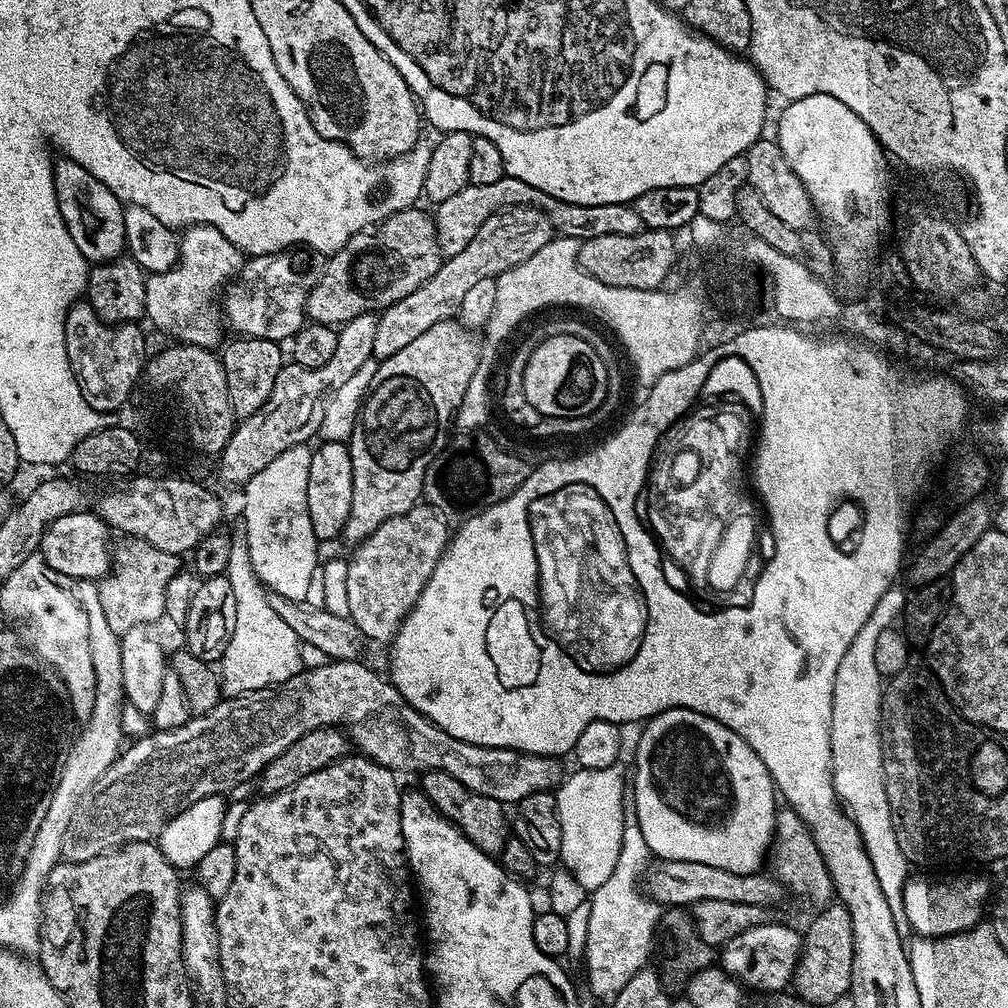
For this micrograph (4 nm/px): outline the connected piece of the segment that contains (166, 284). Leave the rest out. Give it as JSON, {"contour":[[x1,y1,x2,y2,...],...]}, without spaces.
{"contour":[[205,224,185,227,179,233,178,241,180,259,176,265,165,272,153,272,144,281,144,316,158,331,173,336,173,341,212,350,217,347,216,343,221,343,221,321,217,309,216,312,212,309,212,303,215,300,217,303,222,289,239,273,246,256,221,232,214,230,214,226]]}

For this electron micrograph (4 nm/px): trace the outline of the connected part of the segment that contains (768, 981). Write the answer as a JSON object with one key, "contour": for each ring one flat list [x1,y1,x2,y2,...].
{"contour":[[765,922,756,924,750,930,738,934,738,938,730,938,718,952,718,964,726,974,730,974,745,989,757,988,767,994,780,994,784,988,793,983,796,967,800,961,802,936,798,931,787,928,784,924]]}

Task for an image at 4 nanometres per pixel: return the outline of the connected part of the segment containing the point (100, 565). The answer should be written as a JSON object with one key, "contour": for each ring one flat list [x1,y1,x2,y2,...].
{"contour":[[92,510,71,512,58,518,42,534,38,554,57,576,72,580,99,581,110,572,110,529]]}

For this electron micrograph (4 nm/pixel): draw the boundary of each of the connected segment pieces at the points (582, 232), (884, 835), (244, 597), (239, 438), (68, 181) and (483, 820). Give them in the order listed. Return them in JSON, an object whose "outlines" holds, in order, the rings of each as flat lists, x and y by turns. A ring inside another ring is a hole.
{"outlines":[[[504,175,501,180,494,182,490,186,478,186,477,184,467,184,462,190,458,190,458,194,453,194,451,198,446,198,446,202,435,205,434,219,436,222,436,237,440,243,440,251,445,257,458,254,458,250,466,250,470,238,474,238,474,234,478,234,478,230,482,230,482,222,486,222,486,218,490,218,494,214,504,212,508,208,537,208,542,210,550,218,553,229,559,235,569,236,578,241,589,240,590,238,602,238,602,234,638,234,645,231,642,218,638,218,638,210,634,210,631,204,603,204,602,206,578,206,570,202,562,202,558,198,550,198,550,194,542,194,542,190,529,186,526,182,522,182,513,176]],[[899,586,887,588,880,594,878,606,874,606,866,626,862,626,854,642,850,642,850,650,846,650,842,657,842,666,838,666,830,722,832,785,841,805,858,826,864,849,870,858,870,866,874,866,878,886,882,886,886,906,890,908,890,914,894,914,894,922,901,926,908,922,904,909,904,884,910,875,910,865,906,854,902,854,902,846,898,846,896,827,892,825,892,811,886,798,884,755,880,749,882,677,874,662,874,649,878,643,878,634,903,617,909,597,909,593,904,593]],[[243,535,236,536,227,545,229,554,226,575,230,590,234,590,234,634,224,655,218,661,220,686,225,697,244,696,277,684,285,684,305,667,304,656,300,653,302,641,290,626,274,610,269,593,250,566,250,550]],[[367,312,356,316,349,324,338,331,338,346,330,362,317,368,303,368,291,362,280,369,278,378,274,378,274,390,270,390,270,399,253,416,245,416,237,423,230,442,218,453,220,476,228,486,244,486,259,471,266,469,274,458,278,458,291,447,307,445,311,436,315,437,322,426,324,402,338,386,350,382,362,366,372,359,374,350,374,332,377,317]],[[57,159,52,166,52,177,58,210,62,214,62,222,66,222,66,230,70,230,70,238,74,238,74,246,82,250,89,265,115,260,125,251,125,205,122,201,102,182,98,182,98,178,90,174,90,170,78,166,70,159]],[[425,772,419,780,419,791,427,796,428,801,436,807,436,811,457,824,462,834,466,834,466,838,470,838,470,842,478,846,478,850,493,858,500,856,510,839,510,816,509,813,508,816,504,813,507,812,505,805,498,803,494,798,474,794,474,790,466,790,466,786,458,782,458,778,450,778,450,774,445,772]]]}

